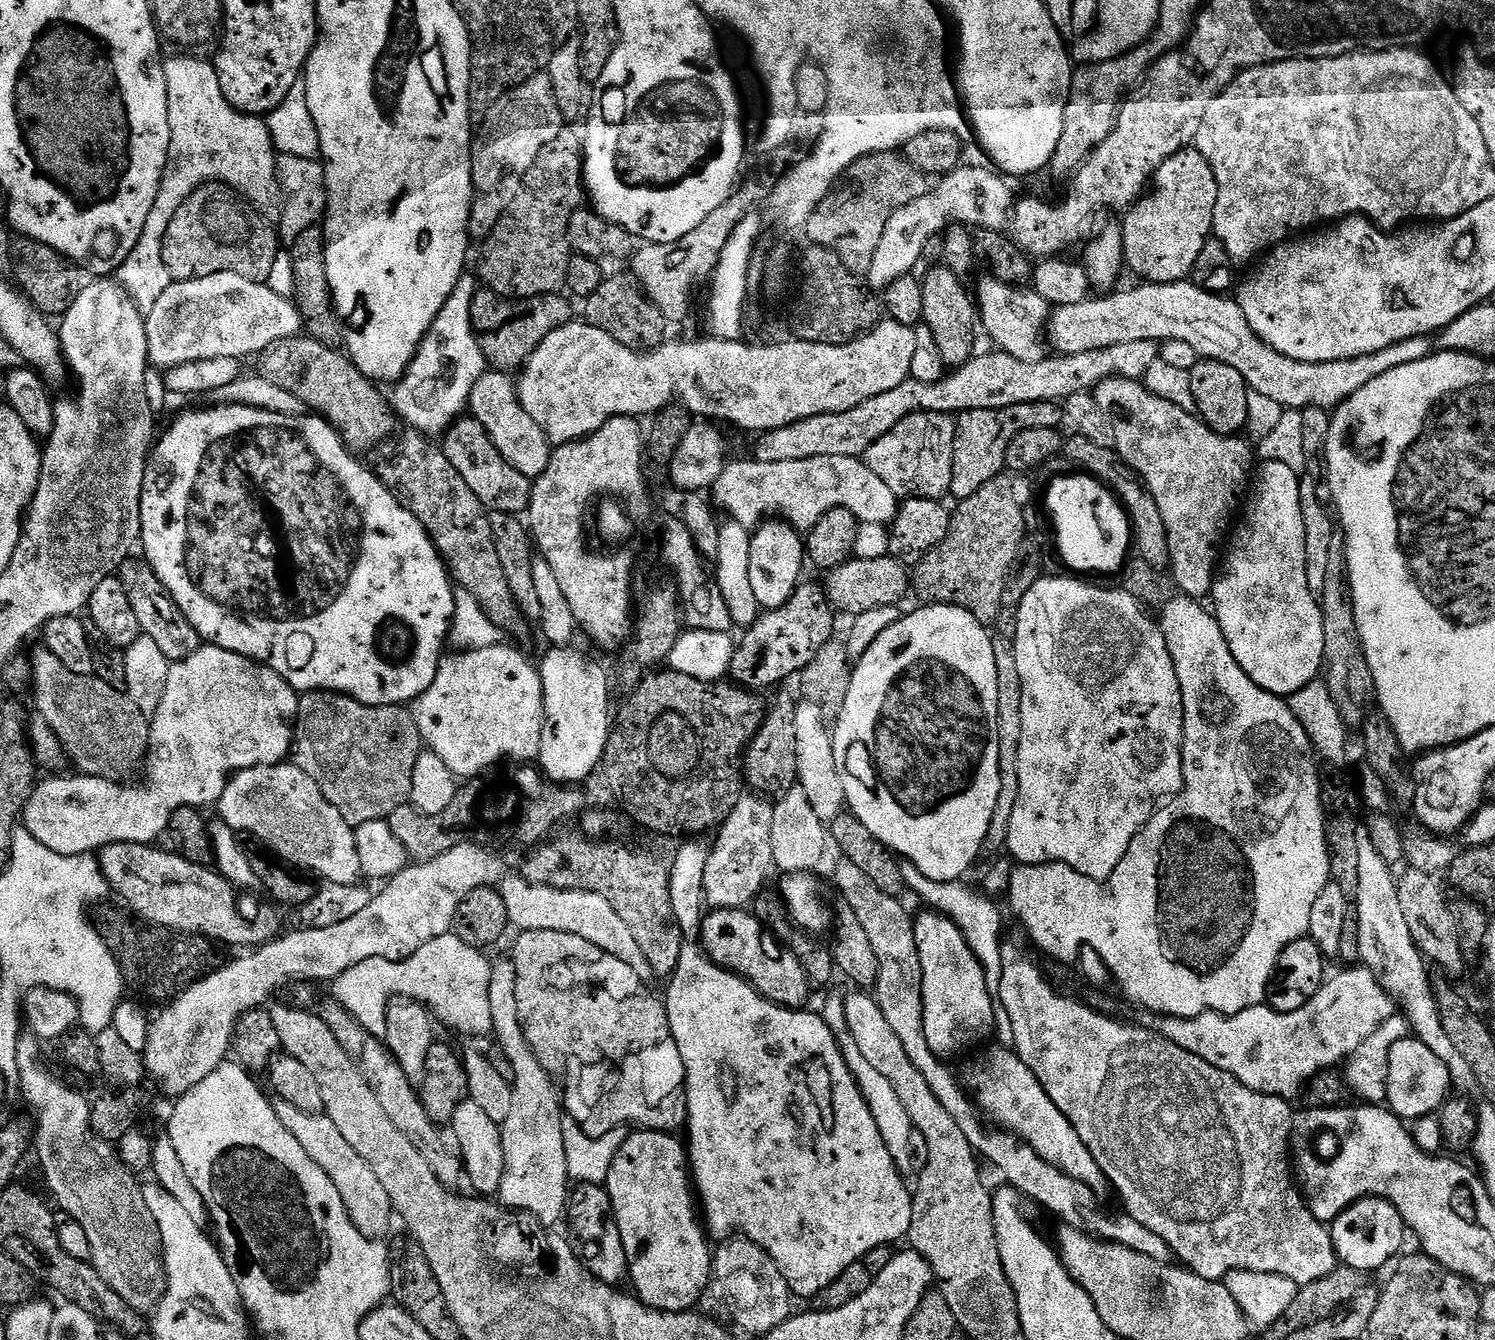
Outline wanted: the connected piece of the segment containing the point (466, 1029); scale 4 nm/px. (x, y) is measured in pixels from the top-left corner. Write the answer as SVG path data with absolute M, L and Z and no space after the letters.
M455 934L439 936L428 944L424 944L420 950L405 960L396 962L374 957L352 966L335 980L335 999L364 1029L381 1038L386 1032L386 1010L395 998L418 1001L432 1013L439 1023L441 1020L446 1027L453 1028L454 1031L461 1032L464 1036L489 1035L492 1032L492 1019L490 1018L490 970L492 966L489 957L484 956L487 955L481 949L462 942L462 938L458 938Z

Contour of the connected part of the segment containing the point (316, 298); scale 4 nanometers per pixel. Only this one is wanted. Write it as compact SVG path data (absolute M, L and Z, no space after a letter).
M320 224L310 226L298 234L298 238L291 241L290 251L294 262L294 290L292 296L296 308L300 312L302 328L307 335L318 342L337 350L345 347L344 321L341 320L336 304L332 300L330 278L327 274L327 246L328 238Z

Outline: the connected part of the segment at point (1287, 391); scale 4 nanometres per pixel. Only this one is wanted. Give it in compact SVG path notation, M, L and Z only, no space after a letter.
M1180 280L1176 284L1140 282L1137 285L1137 288L1132 288L1129 292L1116 290L1111 294L1101 295L1104 296L1101 300L1089 298L1077 304L1059 305L1048 318L1047 343L1051 347L1053 344L1056 347L1053 349L1059 355L1069 356L1070 354L1082 354L1118 346L1118 342L1144 342L1146 340L1187 342L1190 346L1194 346L1197 357L1226 362L1226 366L1234 366L1234 370L1238 370L1238 374L1242 374L1242 378L1248 383L1251 391L1267 394L1270 399L1281 404L1286 410L1303 410L1308 407L1334 410L1343 400L1358 394L1358 390L1362 390L1362 386L1366 386L1366 382L1374 382L1374 378L1382 378L1382 374L1386 374L1386 370L1398 370L1398 366L1410 366L1410 362L1418 362L1422 358L1433 355L1434 352L1434 344L1429 337L1415 336L1406 338L1394 346L1386 346L1386 350L1378 350L1374 354L1366 354L1353 360L1335 360L1321 364L1298 362L1294 358L1286 358L1282 354L1278 354L1273 348L1262 343L1254 334L1254 330L1250 330L1250 326L1235 299L1229 298L1227 295L1207 292L1200 285L1188 280Z

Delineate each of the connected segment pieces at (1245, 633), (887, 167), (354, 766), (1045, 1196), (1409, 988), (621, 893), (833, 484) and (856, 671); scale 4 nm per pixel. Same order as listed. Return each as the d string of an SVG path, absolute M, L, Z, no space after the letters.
M1265 460L1255 469L1242 508L1244 521L1236 537L1227 541L1228 557L1225 560L1223 557L1222 571L1210 593L1210 600L1216 603L1216 621L1222 626L1222 634L1238 666L1242 666L1259 688L1281 698L1289 698L1317 679L1326 664L1321 601L1317 593L1310 590L1310 582L1306 582L1306 526L1302 522L1300 482L1301 477L1280 461Z
M899 151L875 152L848 167L842 183L810 214L806 233L813 245L828 248L853 274L867 274L882 230L897 210L930 191L929 181Z
M305 692L300 696L300 713L296 715L291 751L291 755L294 757L294 763L306 774L310 774L310 778L314 778L314 782L318 786L318 790L322 790L326 802L330 802L330 806L334 806L334 810L338 810L338 814L342 814L342 818L346 818L346 822L350 825L359 826L366 822L387 820L390 814L394 814L394 810L398 810L398 806L402 806L411 801L412 783L414 782L414 762L418 762L421 751L422 741L420 731L414 722L411 711L407 707L399 704L378 706L377 708L374 706L366 706L362 702L351 700L349 696L344 696L340 692Z
M839 857L837 861L834 876L836 888L840 891L839 899L848 904L850 910L854 910L854 918L858 918L862 930L866 930L870 946L874 946L874 955L878 957L878 982L874 989L878 1006L882 1014L886 1014L886 1022L890 1022L894 1034L902 1038L902 1046L906 1046L910 1062L918 1066L918 1074L926 1078L938 1102L946 1106L954 1122L958 1122L962 1134L966 1134L966 1142L970 1142L970 1146L985 1161L988 1159L1021 1197L1028 1199L1029 1196L1034 1203L1041 1204L1048 1212L1053 1212L1062 1220L1060 1222L1063 1225L1089 1232L1100 1240L1121 1244L1138 1254L1146 1254L1146 1258L1154 1258L1158 1262L1171 1261L1173 1255L1168 1249L1168 1243L1158 1238L1154 1230L1146 1230L1142 1222L1127 1214L1111 1216L1100 1205L1101 1197L1097 1193L1082 1182L1070 1178L1062 1170L1050 1166L1050 1162L1043 1160L1030 1145L1012 1133L1003 1130L988 1132L989 1125L985 1117L977 1108L976 1101L968 1095L957 1073L951 1072L948 1069L949 1065L936 1057L926 1044L926 1036L923 1033L923 968L922 962L919 961L918 946L915 945L913 917L902 910L899 899L878 890L874 882L866 878L866 872L859 869L850 859Z
M1368 838L1361 839L1359 857L1357 901L1354 905L1356 942L1361 958L1359 961L1370 969L1388 993L1397 998L1415 1039L1429 1047L1446 1066L1451 1087L1459 1095L1472 1096L1479 1091L1476 1075L1473 1067L1455 1049L1454 1042L1447 1037L1446 1030L1442 1027L1436 996L1432 992L1430 974L1426 972L1428 966L1425 957L1414 944L1401 911L1397 881L1395 875L1392 876L1393 869L1379 857Z
M557 835L537 847L532 853L537 852L524 864L524 879L530 884L558 890L602 894L602 898L606 898L606 902L618 910L622 922L630 926L653 973L657 977L671 977L672 971L678 966L686 937L678 926L674 902L670 898L669 865L663 864L654 853L643 852L640 848L627 848L624 844L600 844L604 842L579 835Z
M854 456L802 458L798 462L762 462L755 458L736 460L733 464L731 461L725 463L724 472L712 483L710 496L720 512L728 512L724 514L737 520L743 528L752 530L769 518L779 518L801 534L811 532L818 518L822 518L822 514L830 514L830 510L835 508L850 510L850 514L854 514L861 524L878 522L888 526L896 519L896 511L901 506L894 490L890 490L890 486L886 486L886 482L882 482L882 478L878 478L878 474L874 474L863 459Z
M929 604L920 606L917 612L901 615L898 622L894 622L894 626L890 626L886 630L882 630L882 634L878 634L878 638L874 642L874 646L870 646L870 650L866 650L866 654L859 657L855 661L852 669L852 681L850 682L850 690L846 694L846 702L842 706L840 715L835 717L835 726L831 729L834 760L837 762L840 777L842 778L842 786L844 787L844 798L847 807L850 809L851 815L858 818L858 822L862 822L862 826L866 826L866 830L870 830L870 834L874 834L874 838L881 840L887 848L891 848L897 857L909 860L922 872L926 877L933 879L934 882L950 883L959 881L964 872L964 868L968 868L980 856L980 851L985 851L986 845L984 839L990 830L990 820L994 818L994 810L998 806L998 794L1000 793L1000 743L998 742L998 666L994 658L994 640L988 637L989 629L981 625L975 620L974 614L968 613L965 609L956 608L954 605L946 604Z

